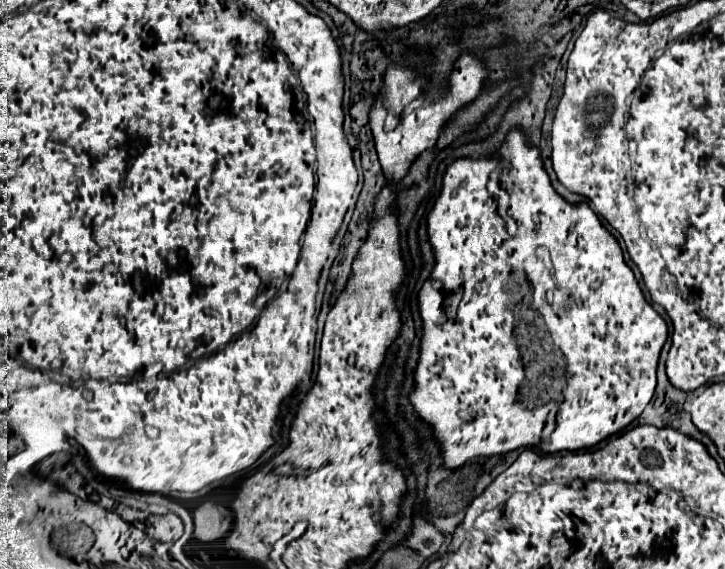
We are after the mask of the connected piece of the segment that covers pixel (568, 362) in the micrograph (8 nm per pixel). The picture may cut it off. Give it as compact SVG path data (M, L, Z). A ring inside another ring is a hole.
M512 130L508 136L508 142L502 146L502 150L506 150L508 162L500 170L500 188L506 190L510 196L508 214L516 220L516 226L518 226L514 237L506 232L506 224L502 222L502 218L496 212L496 202L486 192L488 176L496 168L494 158L486 158L486 156L464 158L464 160L456 160L454 164L450 164L448 172L444 176L444 188L442 188L438 200L434 202L434 208L428 214L428 234L430 234L430 242L434 246L434 256L436 256L436 266L434 266L430 284L436 290L420 290L420 314L424 320L424 340L422 340L422 360L416 370L416 388L410 396L410 400L412 400L418 416L422 416L426 422L430 422L434 426L436 438L442 444L446 468L460 468L462 464L466 464L468 460L472 460L476 456L510 452L510 450L522 448L522 446L538 448L542 444L542 432L546 426L548 412L552 410L552 406L556 402L560 404L560 410L558 410L556 428L550 434L550 444L548 444L550 452L562 452L562 450L572 452L572 450L580 450L580 448L590 448L590 446L596 446L598 442L606 440L608 436L622 432L628 424L632 424L642 414L642 410L650 404L650 400L654 396L658 360L660 360L662 346L668 338L668 324L652 308L652 304L648 304L648 300L644 298L644 292L640 290L638 280L634 278L634 272L624 262L624 256L622 256L622 250L620 250L616 238L600 224L598 216L588 208L588 204L580 204L580 206L564 204L566 200L562 196L558 196L550 184L550 178L544 170L540 154L534 154L532 150L528 150L530 156L520 158L516 138L524 138L520 130ZM538 248L548 248L550 262L552 262L550 268L536 256ZM458 288L462 290L460 302L456 306L458 322L452 322L444 314L444 296L446 296L446 292L454 292Z

